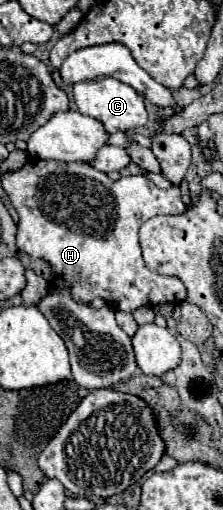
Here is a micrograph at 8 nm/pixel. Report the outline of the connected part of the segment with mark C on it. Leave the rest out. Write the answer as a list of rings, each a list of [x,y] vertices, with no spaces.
[[[112,77],[76,83],[74,85],[74,101],[76,101],[76,107],[82,115],[88,115],[88,117],[94,117],[94,119],[102,121],[104,127],[108,129],[108,133],[138,129],[138,127],[148,123],[144,97],[136,89],[132,89],[130,85],[126,85],[118,79],[112,79]]]

